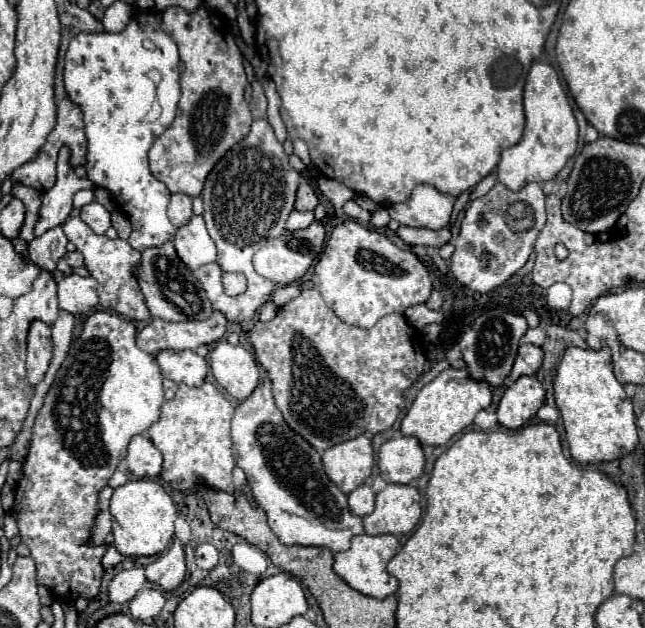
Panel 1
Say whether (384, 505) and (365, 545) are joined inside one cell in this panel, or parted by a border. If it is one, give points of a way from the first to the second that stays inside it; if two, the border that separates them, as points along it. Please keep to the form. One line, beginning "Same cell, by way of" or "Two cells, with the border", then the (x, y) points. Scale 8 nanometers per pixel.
Two cells, with the border (364, 533), (370, 534), (371, 536), (378, 536), (379, 534), (393, 534), (393, 536), (396, 536), (400, 539)

